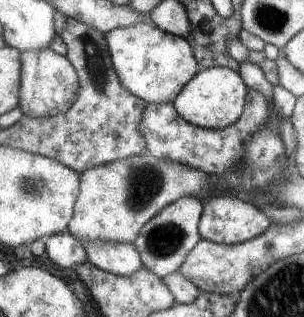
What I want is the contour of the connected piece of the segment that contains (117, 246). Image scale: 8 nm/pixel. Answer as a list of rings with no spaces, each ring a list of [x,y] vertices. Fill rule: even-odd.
[[[94,240],[86,243],[88,262],[99,270],[119,276],[131,276],[143,267],[134,244]]]

